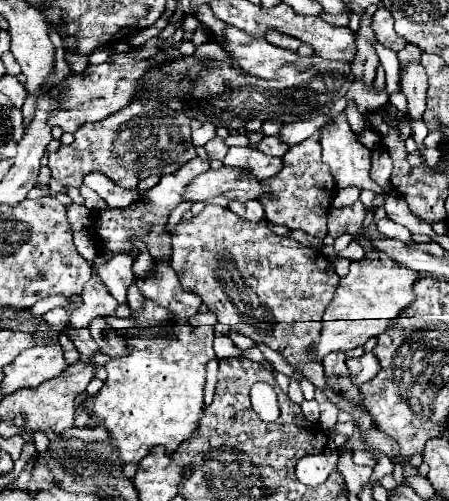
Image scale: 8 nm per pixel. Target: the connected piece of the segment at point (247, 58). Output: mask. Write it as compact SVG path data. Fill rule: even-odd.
M228 26L224 50L236 58L236 66L246 74L260 78L276 78L276 72L284 66L294 64L300 56L296 50L282 50L266 42L266 38L250 38L244 30Z

